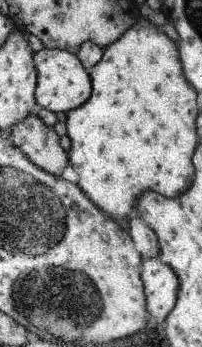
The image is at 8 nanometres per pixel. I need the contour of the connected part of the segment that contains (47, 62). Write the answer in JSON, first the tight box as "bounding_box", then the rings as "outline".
{"bounding_box":[36,48,92,113],"outline":[[[45,48],[36,54],[37,88],[36,100],[44,109],[53,113],[70,112],[82,106],[92,94],[89,72],[82,66],[77,55],[64,49]]]}

